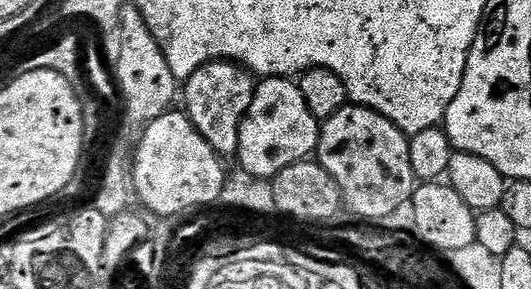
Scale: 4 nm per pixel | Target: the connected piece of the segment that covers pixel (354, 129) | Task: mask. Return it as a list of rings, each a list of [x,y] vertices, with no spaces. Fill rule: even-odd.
[[[348,103],[321,126],[316,150],[318,164],[336,179],[342,203],[366,223],[382,223],[401,205],[411,204],[416,188],[410,137],[396,123],[368,107]]]

